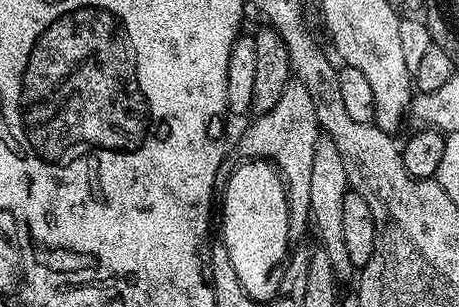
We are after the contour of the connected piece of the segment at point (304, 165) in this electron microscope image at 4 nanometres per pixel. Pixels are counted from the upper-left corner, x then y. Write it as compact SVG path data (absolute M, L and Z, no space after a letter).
M292 80L288 88L284 88L276 108L272 108L267 114L259 115L253 119L255 122L247 128L239 140L238 146L246 153L247 159L265 159L277 167L285 182L287 204L290 206L290 237L297 240L302 237L311 225L310 217L310 190L312 181L312 159L316 157L316 144L320 137L320 127L316 120L316 108L312 104L312 96L308 94L308 88L302 82Z

